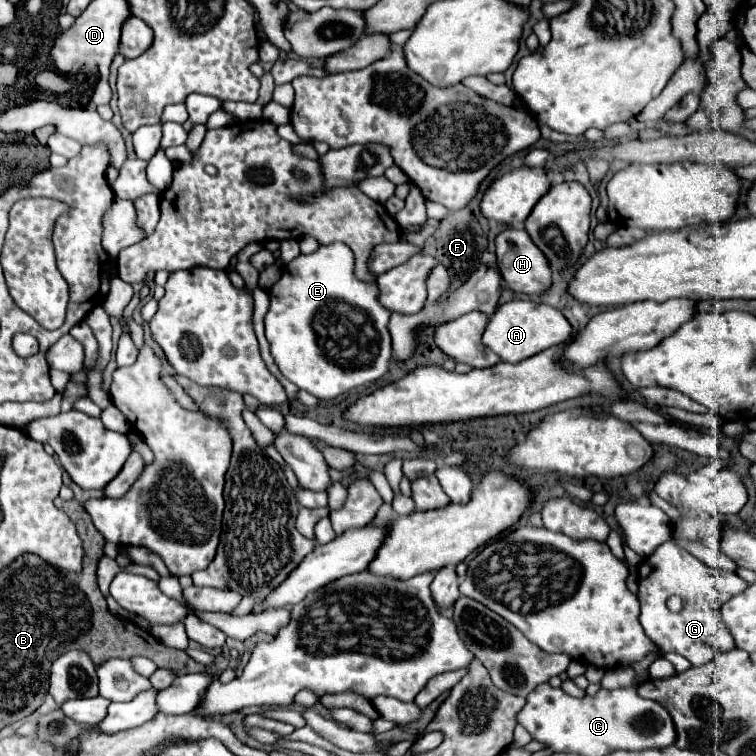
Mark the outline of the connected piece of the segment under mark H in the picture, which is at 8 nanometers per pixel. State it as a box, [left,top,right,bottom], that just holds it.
[495,227,551,295]

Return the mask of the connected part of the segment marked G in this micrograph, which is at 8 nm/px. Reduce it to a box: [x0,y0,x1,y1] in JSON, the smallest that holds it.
[637,541,747,665]

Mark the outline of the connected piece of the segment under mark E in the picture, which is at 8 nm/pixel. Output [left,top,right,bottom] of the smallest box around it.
[265,243,391,399]

